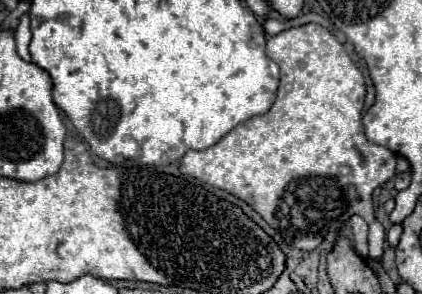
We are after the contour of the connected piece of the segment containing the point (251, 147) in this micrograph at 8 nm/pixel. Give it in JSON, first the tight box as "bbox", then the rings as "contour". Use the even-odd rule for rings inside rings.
{"bbox":[180,23,396,251],"contour":[[[306,23],[306,25],[300,25],[300,27],[292,27],[292,29],[286,29],[274,37],[270,37],[266,41],[266,55],[276,61],[280,65],[280,87],[278,87],[278,95],[276,95],[276,101],[274,105],[270,107],[268,113],[264,115],[256,115],[240,125],[236,125],[228,135],[224,135],[216,145],[204,149],[204,151],[188,151],[182,159],[180,159],[180,171],[186,173],[186,175],[192,175],[196,179],[202,179],[206,181],[208,185],[212,187],[218,187],[218,189],[224,189],[240,199],[244,199],[248,205],[252,205],[280,235],[282,239],[296,247],[296,249],[302,249],[302,251],[312,251],[316,249],[322,239],[332,233],[332,231],[338,231],[350,215],[360,215],[364,217],[368,223],[374,221],[374,205],[372,205],[372,191],[374,187],[380,187],[384,185],[388,179],[394,177],[396,173],[396,155],[382,147],[382,145],[376,145],[376,143],[370,143],[364,135],[364,127],[362,127],[362,107],[364,107],[364,95],[366,95],[366,89],[364,89],[364,77],[360,73],[360,69],[354,65],[354,61],[350,59],[350,55],[346,53],[346,49],[342,47],[342,43],[322,25],[316,25],[316,23]]]}

